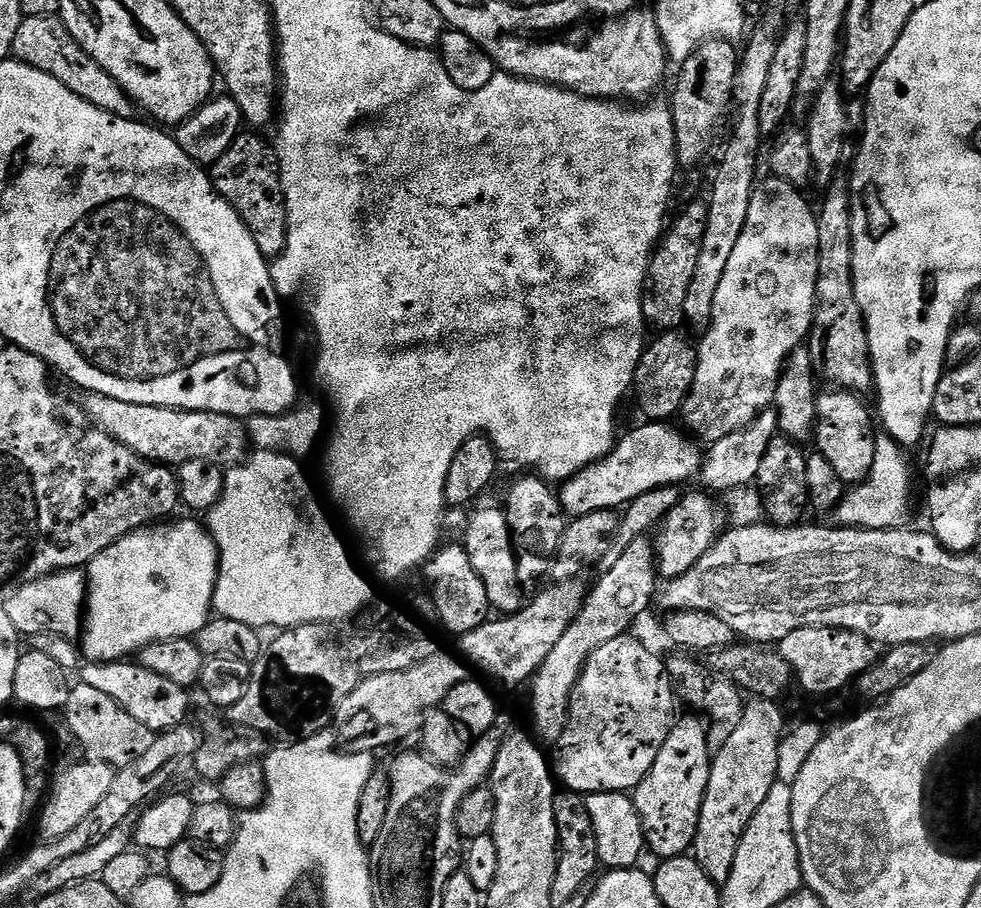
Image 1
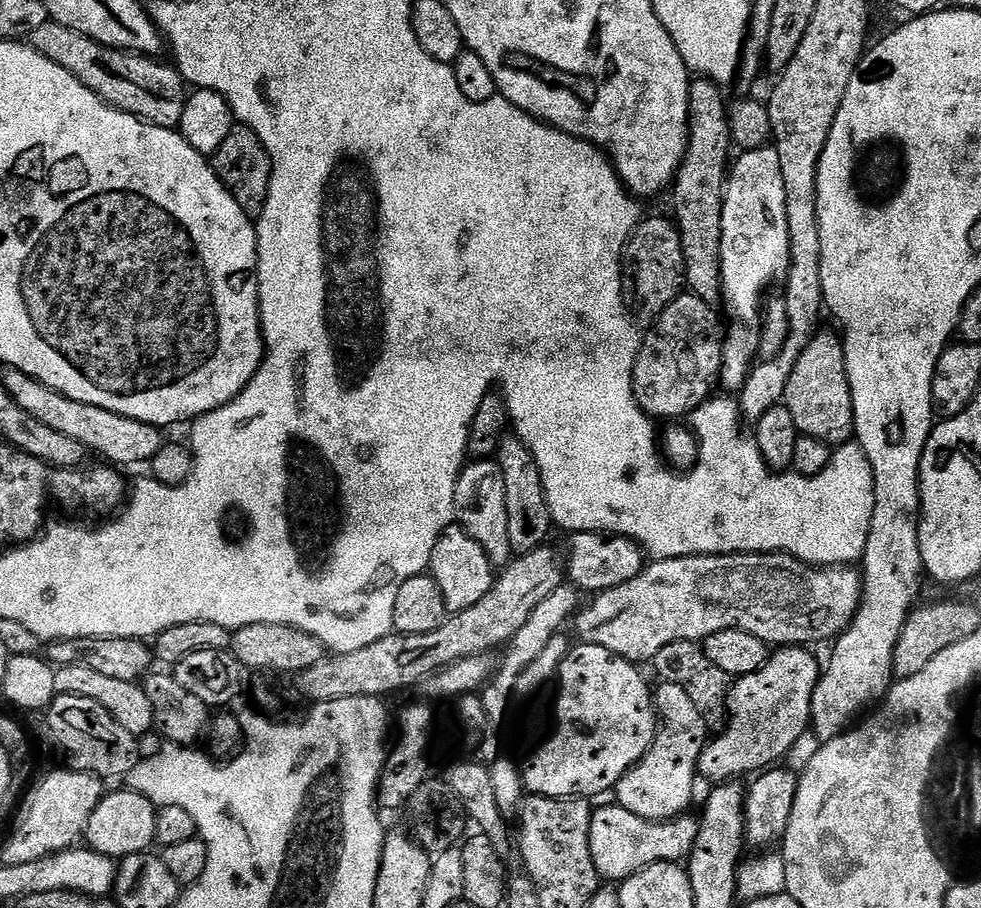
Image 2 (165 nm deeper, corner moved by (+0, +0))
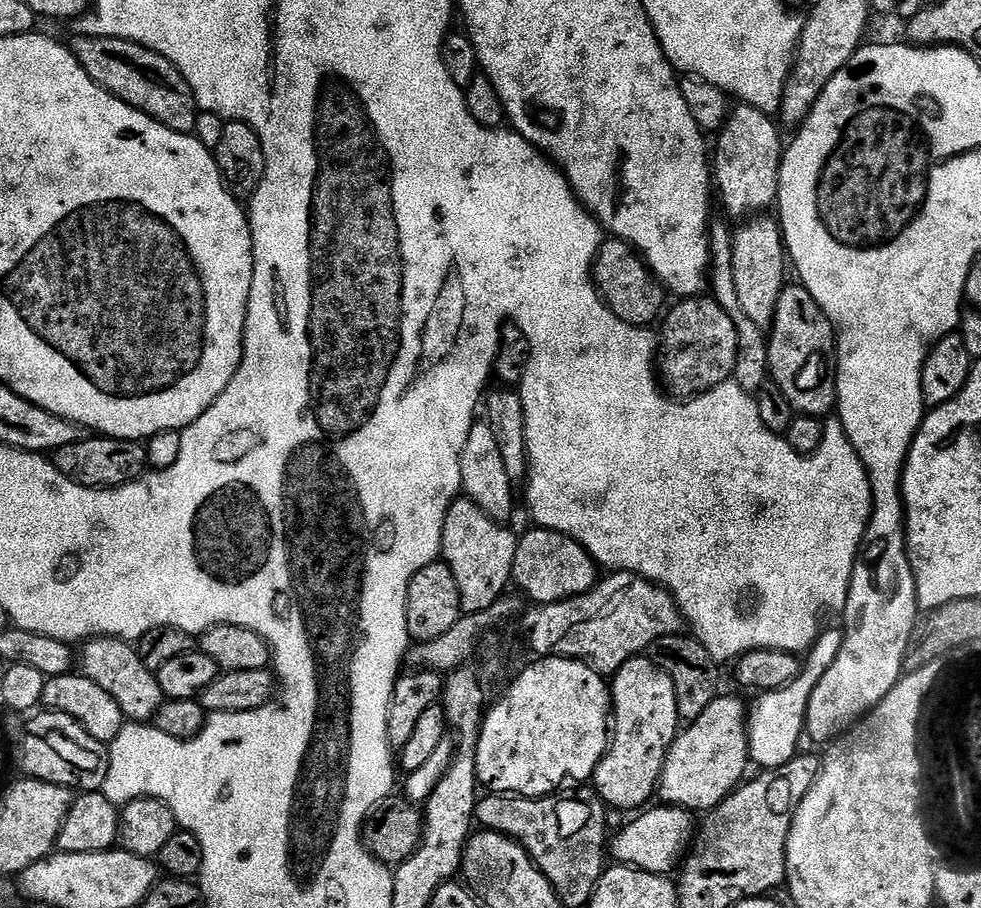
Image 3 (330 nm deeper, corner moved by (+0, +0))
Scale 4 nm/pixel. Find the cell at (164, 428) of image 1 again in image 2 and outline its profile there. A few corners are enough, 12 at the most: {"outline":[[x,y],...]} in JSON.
{"outline":[[8,368],[2,382],[38,422],[109,465],[147,465],[154,425],[74,402]]}

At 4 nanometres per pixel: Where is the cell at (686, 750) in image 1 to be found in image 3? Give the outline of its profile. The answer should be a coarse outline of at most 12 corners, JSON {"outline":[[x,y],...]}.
{"outline":[[644,654],[610,680],[614,727],[594,788],[609,809],[657,795],[682,728]]}

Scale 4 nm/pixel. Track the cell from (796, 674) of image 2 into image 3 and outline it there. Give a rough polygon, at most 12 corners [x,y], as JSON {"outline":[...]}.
{"outline":[[717,695],[677,735],[659,799],[707,814],[750,767],[749,709]]}

